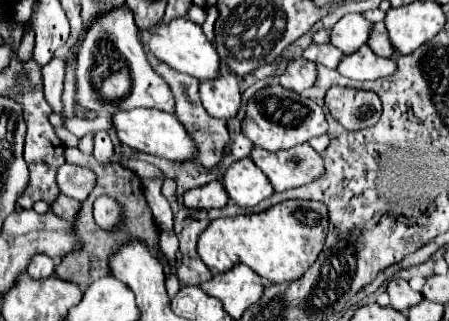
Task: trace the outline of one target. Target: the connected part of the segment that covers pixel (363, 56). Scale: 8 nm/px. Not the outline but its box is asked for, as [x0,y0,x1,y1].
[338,46,396,80]

